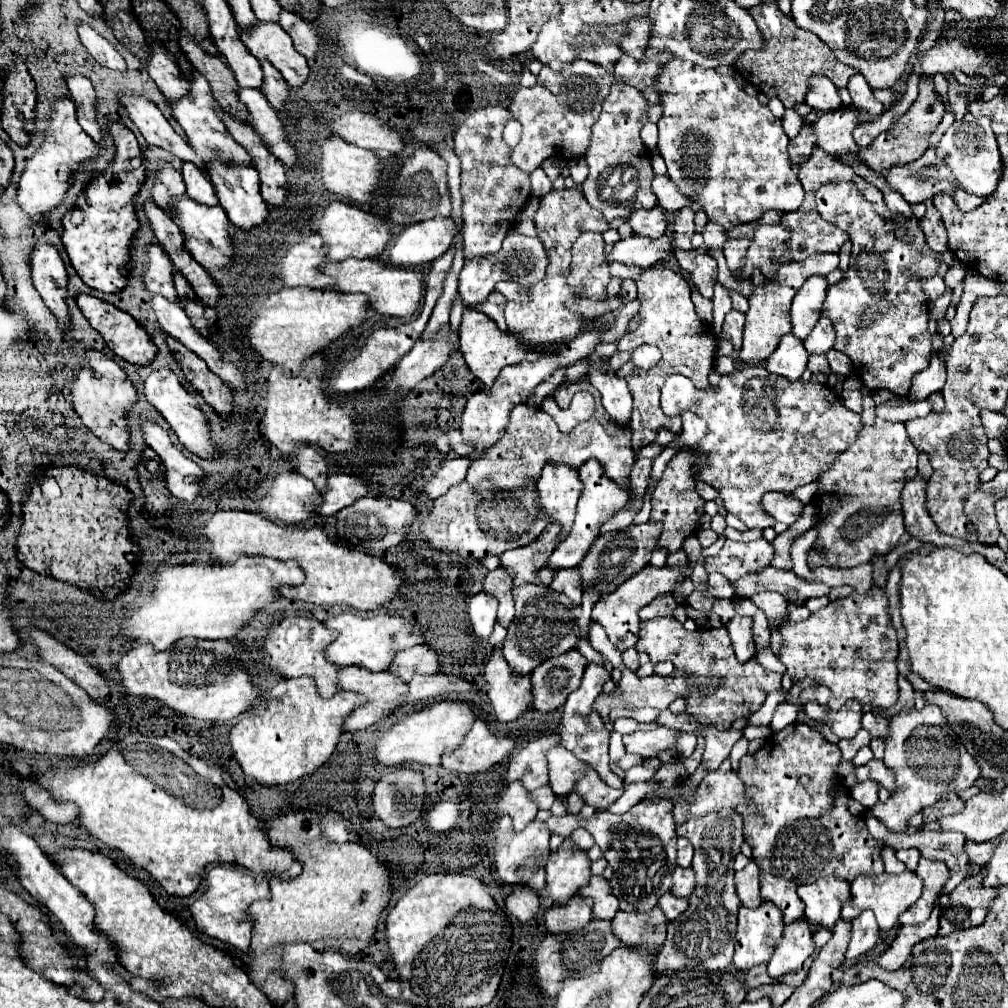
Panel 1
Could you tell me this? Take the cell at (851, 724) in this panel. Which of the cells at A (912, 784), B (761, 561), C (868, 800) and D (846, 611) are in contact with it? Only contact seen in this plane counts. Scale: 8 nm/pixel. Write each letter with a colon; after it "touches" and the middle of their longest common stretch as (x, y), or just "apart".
A: apart
B: apart
C: apart
D: touches (845, 703)

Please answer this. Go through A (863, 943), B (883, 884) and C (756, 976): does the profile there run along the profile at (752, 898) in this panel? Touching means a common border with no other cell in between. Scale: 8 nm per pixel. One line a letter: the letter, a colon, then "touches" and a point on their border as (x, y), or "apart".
A: apart
B: apart
C: apart

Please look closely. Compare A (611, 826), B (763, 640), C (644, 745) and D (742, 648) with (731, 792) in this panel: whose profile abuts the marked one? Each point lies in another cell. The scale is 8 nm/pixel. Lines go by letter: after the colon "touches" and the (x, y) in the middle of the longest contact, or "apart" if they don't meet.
A: touches (672, 812)
B: apart
C: apart
D: apart

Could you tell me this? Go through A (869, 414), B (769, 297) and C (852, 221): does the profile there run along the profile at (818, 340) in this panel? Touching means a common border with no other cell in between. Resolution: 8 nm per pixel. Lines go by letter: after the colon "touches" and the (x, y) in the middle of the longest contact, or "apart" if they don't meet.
A: apart
B: apart
C: touches (832, 326)

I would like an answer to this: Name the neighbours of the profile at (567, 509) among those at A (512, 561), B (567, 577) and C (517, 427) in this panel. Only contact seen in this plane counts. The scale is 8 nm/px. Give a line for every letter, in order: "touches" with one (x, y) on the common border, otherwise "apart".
A: touches (559, 530)
B: apart
C: touches (555, 463)

